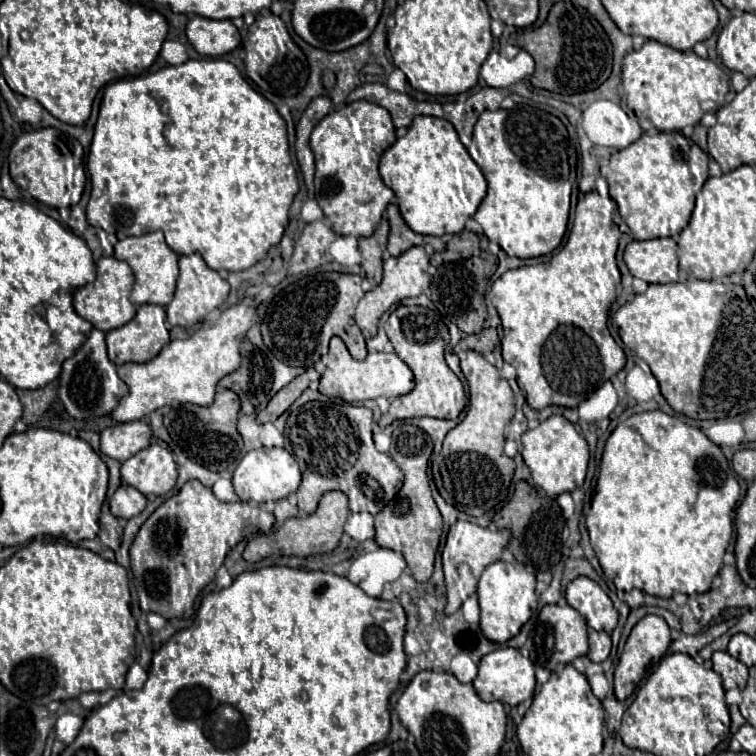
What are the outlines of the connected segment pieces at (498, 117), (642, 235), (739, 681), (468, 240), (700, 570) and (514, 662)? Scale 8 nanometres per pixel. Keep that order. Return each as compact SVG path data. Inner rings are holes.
M519 104L515 110L485 110L479 116L473 130L473 142L477 144L483 158L483 162L477 162L477 166L481 168L489 190L473 218L481 224L485 236L491 242L497 242L509 256L545 256L561 244L567 230L573 186L567 164L567 140L567 128L557 116L529 104Z
M644 132L643 136L631 146L611 154L607 166L601 168L601 176L609 184L609 196L617 202L621 218L627 222L635 240L651 240L651 238L677 238L679 232L689 224L691 212L695 208L695 196L701 190L705 180L709 178L708 155L695 146L681 132Z
M713 652L713 670L723 678L723 686L725 690L729 688L737 688L743 690L747 684L747 666L741 664L737 658L733 658L727 652Z
M463 230L461 234L455 234L455 236L447 242L447 250L433 254L433 264L439 266L439 264L449 262L449 260L469 258L469 256L473 256L473 254L477 254L477 252L479 252L479 238L477 238L473 232Z
M651 410L651 412L641 412L641 414L629 416L607 438L603 458L601 458L601 464L599 464L599 478L597 478L591 510L587 514L585 524L587 524L589 536L591 536L591 546L593 546L597 558L599 558L599 564L603 568L603 574L609 580L613 580L617 590L629 592L631 588L639 588L639 590L643 590L651 596L659 596L659 598L671 598L675 592L693 596L693 594L703 594L711 588L713 578L717 576L717 572L723 564L723 554L725 554L725 550L729 546L729 540L732 540L733 536L734 521L731 514L737 506L737 500L739 500L739 484L737 484L735 472L729 466L727 458L723 456L721 448L715 446L699 428L693 428L678 417L669 416L661 410Z
M512 647L499 648L495 652L489 652L479 662L479 674L473 680L473 686L483 700L499 700L509 706L517 706L529 698L533 698L535 692L535 664L531 660L521 656L519 650Z

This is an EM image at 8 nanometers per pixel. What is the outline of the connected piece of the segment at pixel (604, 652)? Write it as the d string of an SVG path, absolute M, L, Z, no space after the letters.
M589 630L589 660L591 662L603 662L607 660L611 652L611 638L607 632L595 632L595 630Z

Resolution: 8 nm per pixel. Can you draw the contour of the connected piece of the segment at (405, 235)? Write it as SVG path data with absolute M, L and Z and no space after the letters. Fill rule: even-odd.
M389 204L389 206L387 206L387 218L389 218L389 224L391 224L387 250L389 250L391 256L403 254L403 252L409 250L411 246L431 244L435 250L443 250L443 248L445 248L445 244L443 244L441 238L437 238L437 236L423 236L423 234L413 232L413 230L405 224L405 220L401 218L399 208L397 208L395 204Z

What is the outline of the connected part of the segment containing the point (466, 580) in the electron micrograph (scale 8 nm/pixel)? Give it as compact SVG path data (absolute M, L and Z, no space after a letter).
M457 522L449 528L447 534L447 542L441 554L443 560L443 572L445 572L445 586L447 586L447 606L445 606L445 614L453 614L461 608L461 604L475 594L477 590L477 580L481 576L481 572L485 570L485 566L497 562L501 558L503 548L509 542L511 532L509 530L495 530L491 532L489 528L481 528L477 524L471 522Z

